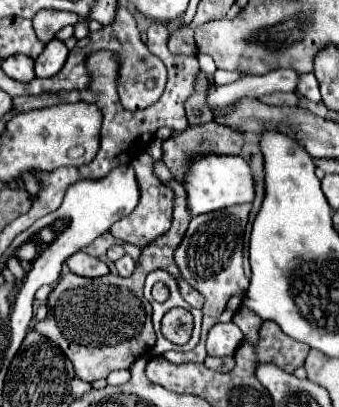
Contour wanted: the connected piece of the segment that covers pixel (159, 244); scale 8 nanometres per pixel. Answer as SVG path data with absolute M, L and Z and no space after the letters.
M156 161L154 171L158 173L160 179L168 179L168 185L174 189L176 199L174 199L174 221L168 233L156 237L150 241L136 263L136 269L130 277L122 279L120 275L104 275L98 279L86 279L74 273L64 275L52 293L48 295L46 307L48 307L48 317L40 323L36 323L36 331L50 337L54 343L62 347L66 357L72 361L76 375L88 383L108 377L108 373L116 369L128 369L138 357L146 355L154 343L156 343L156 333L152 329L152 307L142 295L144 279L150 271L154 269L164 269L168 271L178 282L182 289L182 297L196 309L202 309L204 297L194 291L190 285L182 278L180 271L174 263L174 251L180 245L188 223L192 219L188 205L186 205L186 189L172 181L170 171L162 161Z

